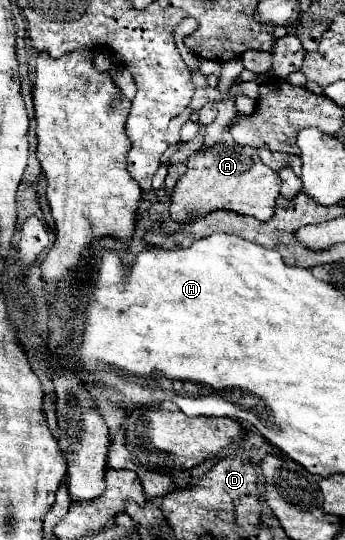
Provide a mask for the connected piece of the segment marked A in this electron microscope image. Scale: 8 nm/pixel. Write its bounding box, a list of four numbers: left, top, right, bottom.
[170,143,280,223]

